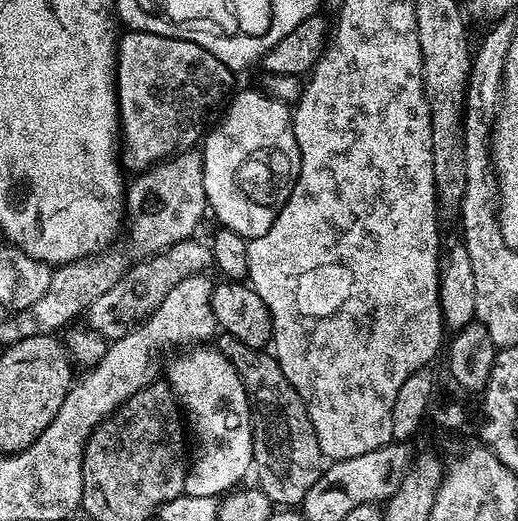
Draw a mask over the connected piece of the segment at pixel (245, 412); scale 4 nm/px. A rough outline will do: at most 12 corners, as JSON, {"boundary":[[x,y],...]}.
{"boundary":[[215,348],[167,363],[200,443],[185,493],[253,469],[249,387]]}

